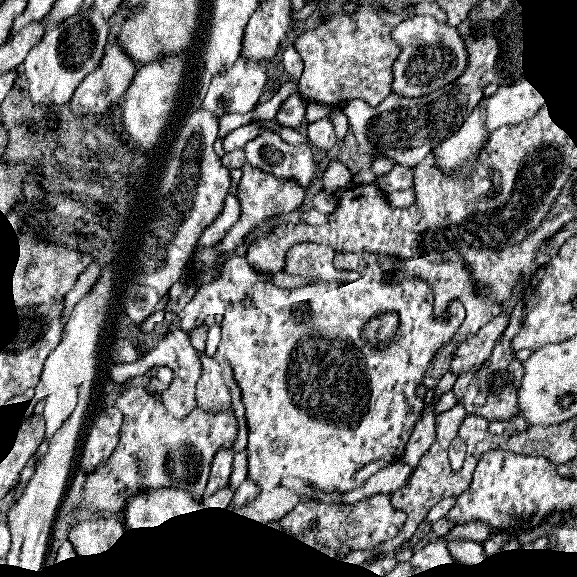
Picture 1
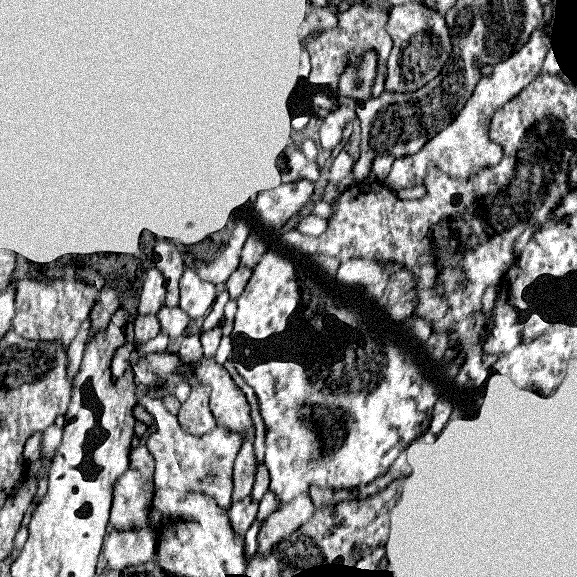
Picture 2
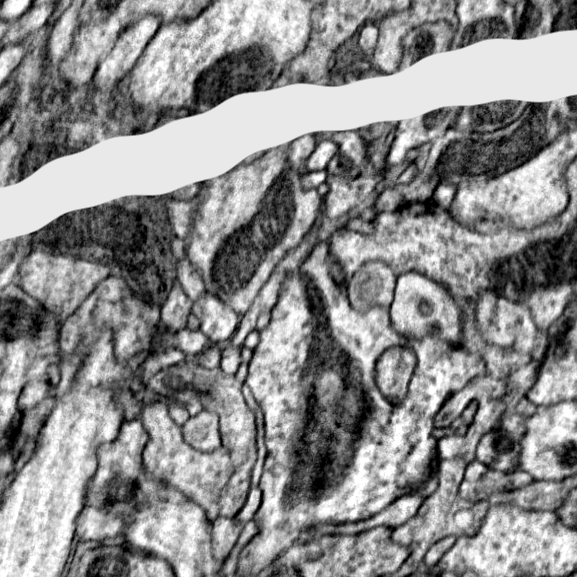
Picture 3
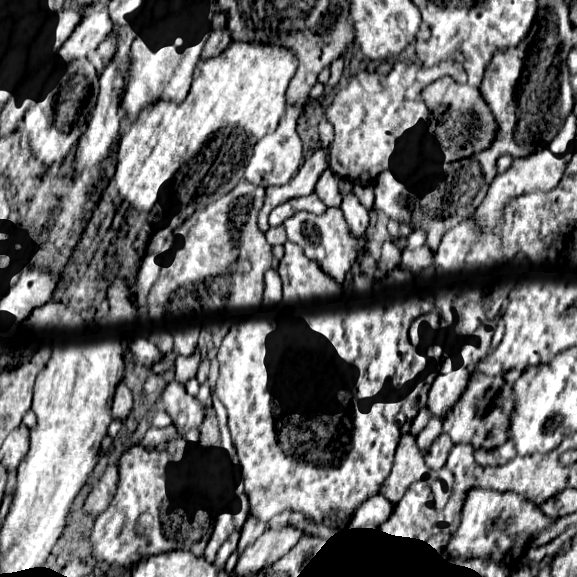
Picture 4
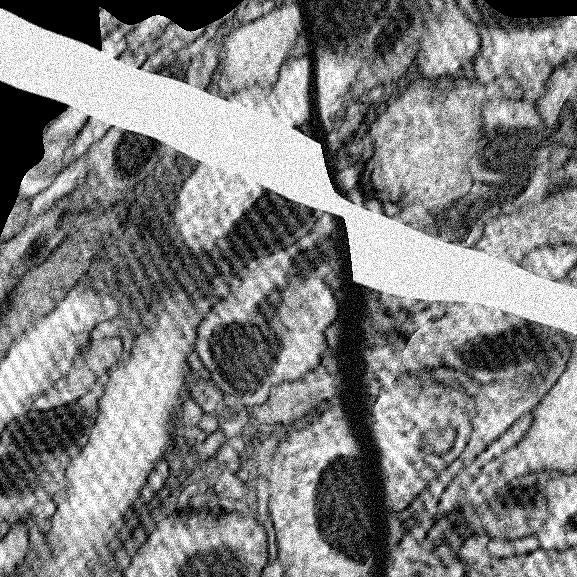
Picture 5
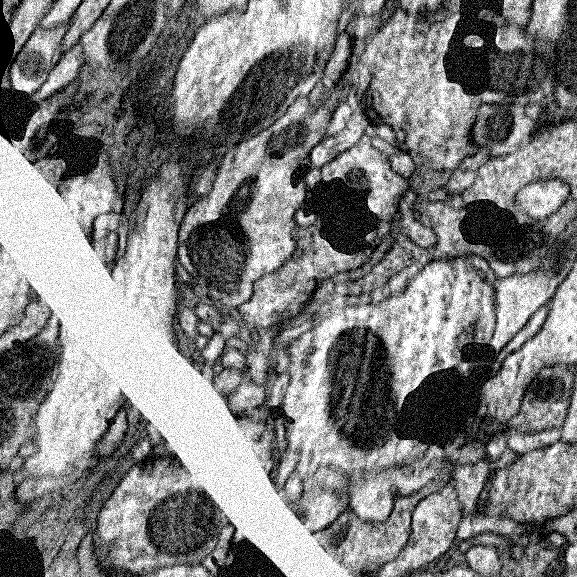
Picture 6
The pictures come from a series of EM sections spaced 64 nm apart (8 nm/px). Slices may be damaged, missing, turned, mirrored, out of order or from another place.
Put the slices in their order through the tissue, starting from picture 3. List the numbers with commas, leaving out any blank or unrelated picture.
3, 2, 1, 4, 5, 6

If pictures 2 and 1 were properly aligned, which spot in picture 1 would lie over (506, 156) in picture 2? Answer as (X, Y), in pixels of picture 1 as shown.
(505, 173)

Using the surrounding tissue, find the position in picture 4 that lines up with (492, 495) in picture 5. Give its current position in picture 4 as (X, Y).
(472, 399)

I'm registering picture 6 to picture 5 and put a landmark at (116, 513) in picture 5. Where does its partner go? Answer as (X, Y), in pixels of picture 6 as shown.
(81, 465)

